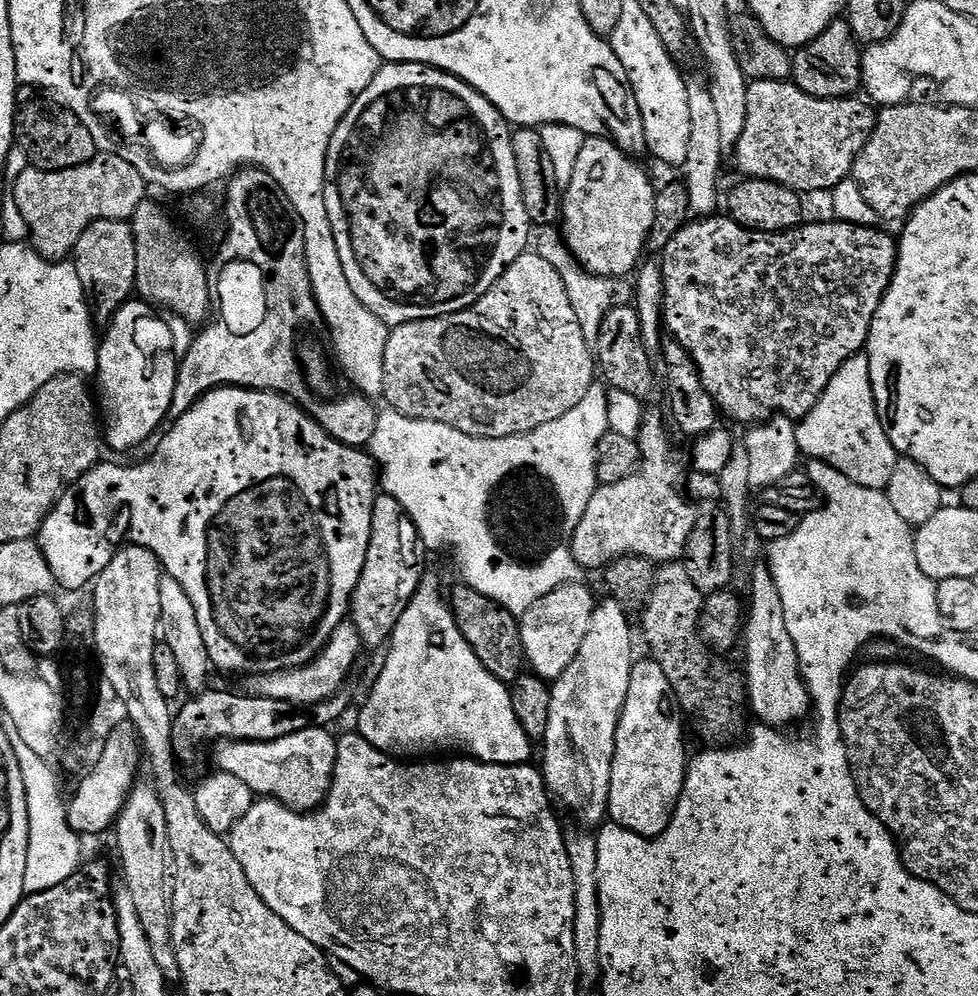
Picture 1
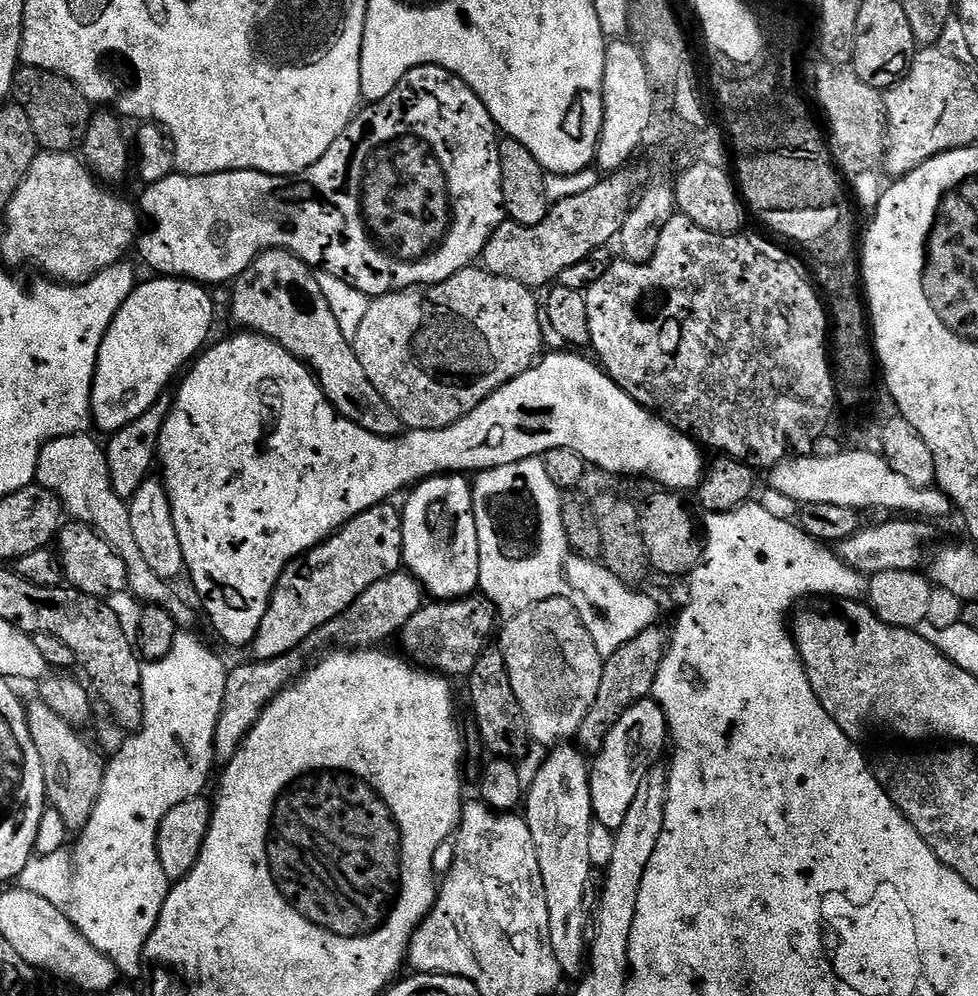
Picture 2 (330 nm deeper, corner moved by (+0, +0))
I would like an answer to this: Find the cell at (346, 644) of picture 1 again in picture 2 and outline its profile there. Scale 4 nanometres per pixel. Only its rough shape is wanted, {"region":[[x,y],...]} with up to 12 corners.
{"region":[[92,434],[38,454],[35,483],[126,562],[127,591],[188,626],[192,608],[150,570],[108,454]]}

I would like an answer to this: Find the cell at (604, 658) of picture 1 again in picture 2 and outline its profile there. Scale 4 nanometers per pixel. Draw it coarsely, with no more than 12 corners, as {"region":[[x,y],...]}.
{"region":[[565,742],[526,791],[554,958],[586,964],[590,760]]}

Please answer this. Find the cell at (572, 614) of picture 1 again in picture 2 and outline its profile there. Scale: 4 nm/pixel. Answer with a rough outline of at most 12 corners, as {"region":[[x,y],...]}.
{"region":[[577,608],[507,617],[502,668],[529,737],[571,741],[605,657]]}

